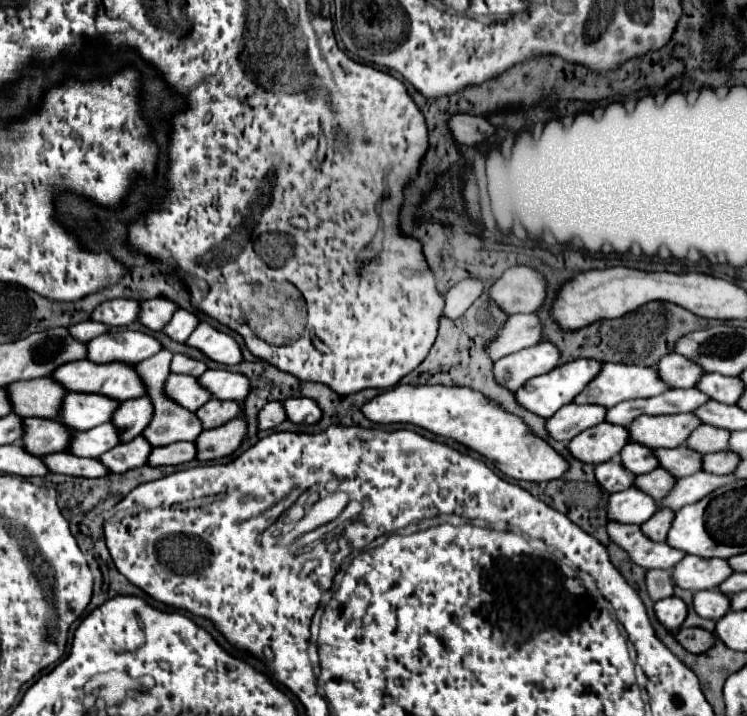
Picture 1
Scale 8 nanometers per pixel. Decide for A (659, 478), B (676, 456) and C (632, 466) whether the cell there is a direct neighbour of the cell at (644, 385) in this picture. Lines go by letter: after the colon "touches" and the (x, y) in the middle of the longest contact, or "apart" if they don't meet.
A: apart
B: apart
C: apart

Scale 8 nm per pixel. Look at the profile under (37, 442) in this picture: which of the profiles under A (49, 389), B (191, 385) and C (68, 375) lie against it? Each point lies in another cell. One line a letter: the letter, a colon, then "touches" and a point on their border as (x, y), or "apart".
A: touches (39, 417)
B: apart
C: apart

